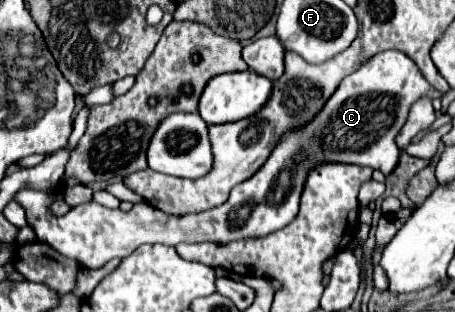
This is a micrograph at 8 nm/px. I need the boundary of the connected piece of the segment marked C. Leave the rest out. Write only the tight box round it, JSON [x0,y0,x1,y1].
[16,50,436,268]

